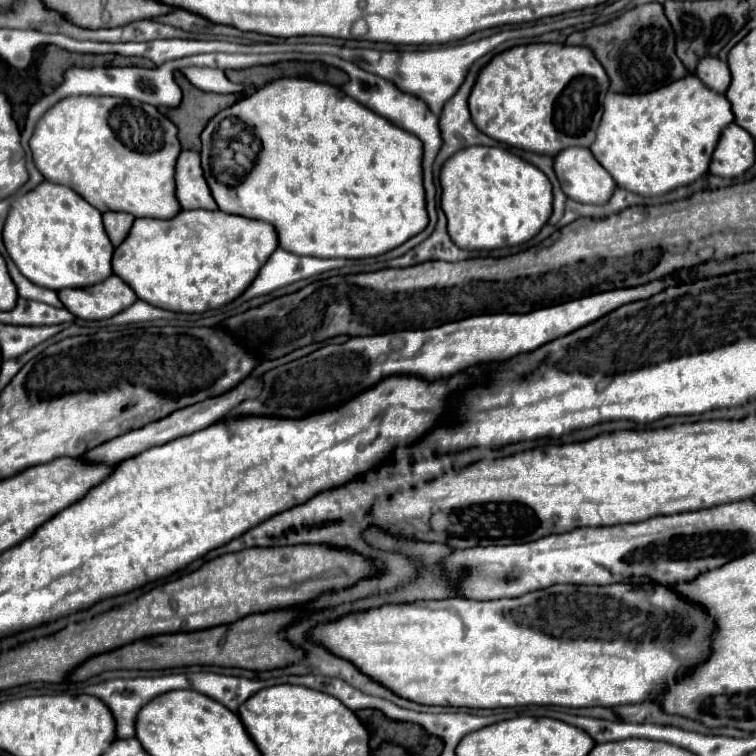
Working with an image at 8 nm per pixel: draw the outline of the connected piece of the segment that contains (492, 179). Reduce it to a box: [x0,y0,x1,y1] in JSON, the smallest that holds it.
[439,147,553,251]

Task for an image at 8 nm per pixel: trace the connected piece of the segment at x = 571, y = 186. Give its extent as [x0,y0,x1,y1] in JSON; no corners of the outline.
[555,147,617,205]

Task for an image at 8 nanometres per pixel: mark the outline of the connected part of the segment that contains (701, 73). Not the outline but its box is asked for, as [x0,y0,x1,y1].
[695,57,731,93]

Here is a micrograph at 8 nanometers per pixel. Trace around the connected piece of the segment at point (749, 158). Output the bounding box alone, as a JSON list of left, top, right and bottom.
[709,123,755,179]

